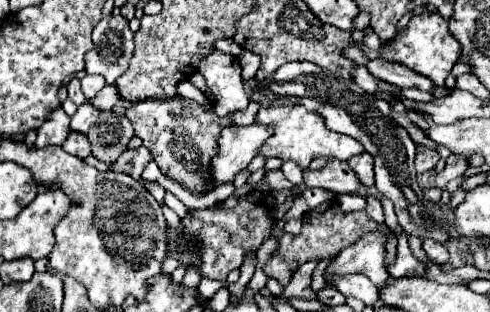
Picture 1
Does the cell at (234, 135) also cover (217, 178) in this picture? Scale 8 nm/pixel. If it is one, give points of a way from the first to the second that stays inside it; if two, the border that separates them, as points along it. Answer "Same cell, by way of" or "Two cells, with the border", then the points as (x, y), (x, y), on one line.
Same cell, by way of (229, 157)

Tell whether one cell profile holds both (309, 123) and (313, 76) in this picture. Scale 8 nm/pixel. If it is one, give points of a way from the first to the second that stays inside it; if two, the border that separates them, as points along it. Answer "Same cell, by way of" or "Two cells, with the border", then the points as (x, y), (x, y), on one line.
Two cells, with the border (261, 107), (282, 107), (298, 103), (304, 106), (306, 110), (321, 115), (326, 128), (355, 138), (364, 146), (365, 151)

